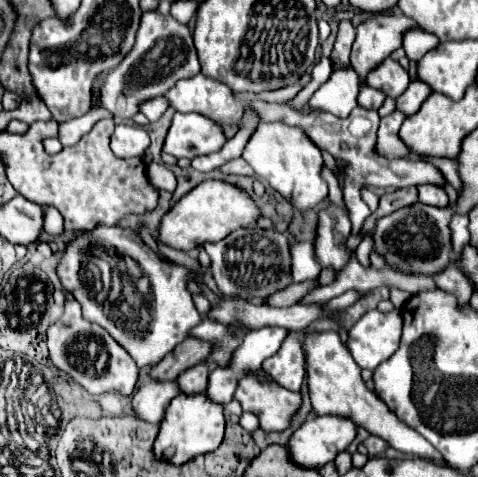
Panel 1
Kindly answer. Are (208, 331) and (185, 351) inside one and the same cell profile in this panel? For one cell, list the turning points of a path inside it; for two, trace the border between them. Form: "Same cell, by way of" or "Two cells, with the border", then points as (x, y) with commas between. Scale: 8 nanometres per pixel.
Two cells, with the border (188, 337), (197, 338), (198, 340), (207, 342), (209, 345), (211, 345), (209, 356), (205, 359), (205, 362)

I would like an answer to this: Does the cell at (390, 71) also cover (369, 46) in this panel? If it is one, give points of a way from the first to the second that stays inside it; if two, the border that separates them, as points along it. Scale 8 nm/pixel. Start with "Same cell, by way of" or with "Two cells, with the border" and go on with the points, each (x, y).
Two cells, with the border (362, 80), (368, 75), (368, 72), (371, 72), (374, 68), (376, 68), (376, 66), (378, 66), (380, 62), (383, 62), (386, 58), (390, 57)

